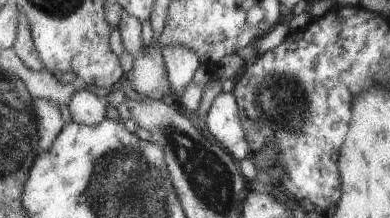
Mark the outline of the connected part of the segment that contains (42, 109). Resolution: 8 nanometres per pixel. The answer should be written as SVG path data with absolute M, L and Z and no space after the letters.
M35 99L35 107L39 122L39 147L43 153L53 148L55 140L61 135L66 125L61 116L61 108L53 100Z

